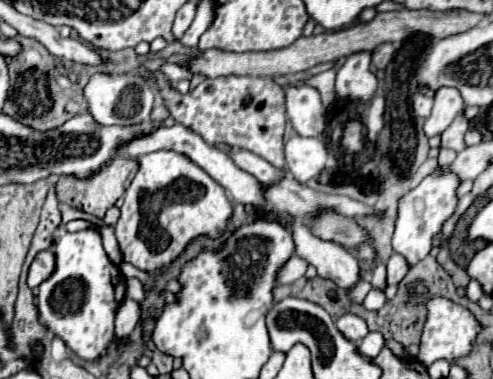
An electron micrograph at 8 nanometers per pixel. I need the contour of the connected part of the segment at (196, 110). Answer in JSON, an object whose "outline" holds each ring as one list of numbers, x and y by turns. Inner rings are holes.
{"outline":[[139,65,137,71,131,71,137,75,143,75,147,83,151,83,157,93,161,95,165,107,169,109,169,115,185,125,187,129,201,135,207,143,225,143,229,147,247,149,275,167,285,169,285,157,283,157,283,133,285,133,285,95,281,85,275,83,273,77,239,77,239,75,227,75,227,77,215,77,201,81,195,89,189,89,189,93,181,95,159,71,149,71,147,67]]}

